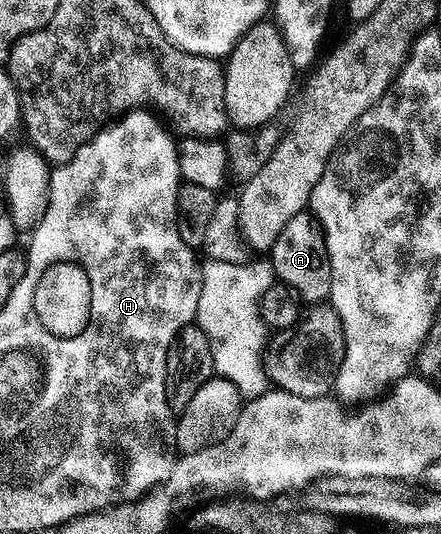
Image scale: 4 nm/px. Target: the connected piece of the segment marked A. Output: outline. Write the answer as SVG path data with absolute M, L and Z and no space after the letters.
M303 210L292 218L292 222L288 222L288 226L284 226L284 230L280 230L280 238L276 238L269 250L268 263L273 268L275 277L293 288L303 301L322 302L329 297L332 270L326 234L313 212Z

